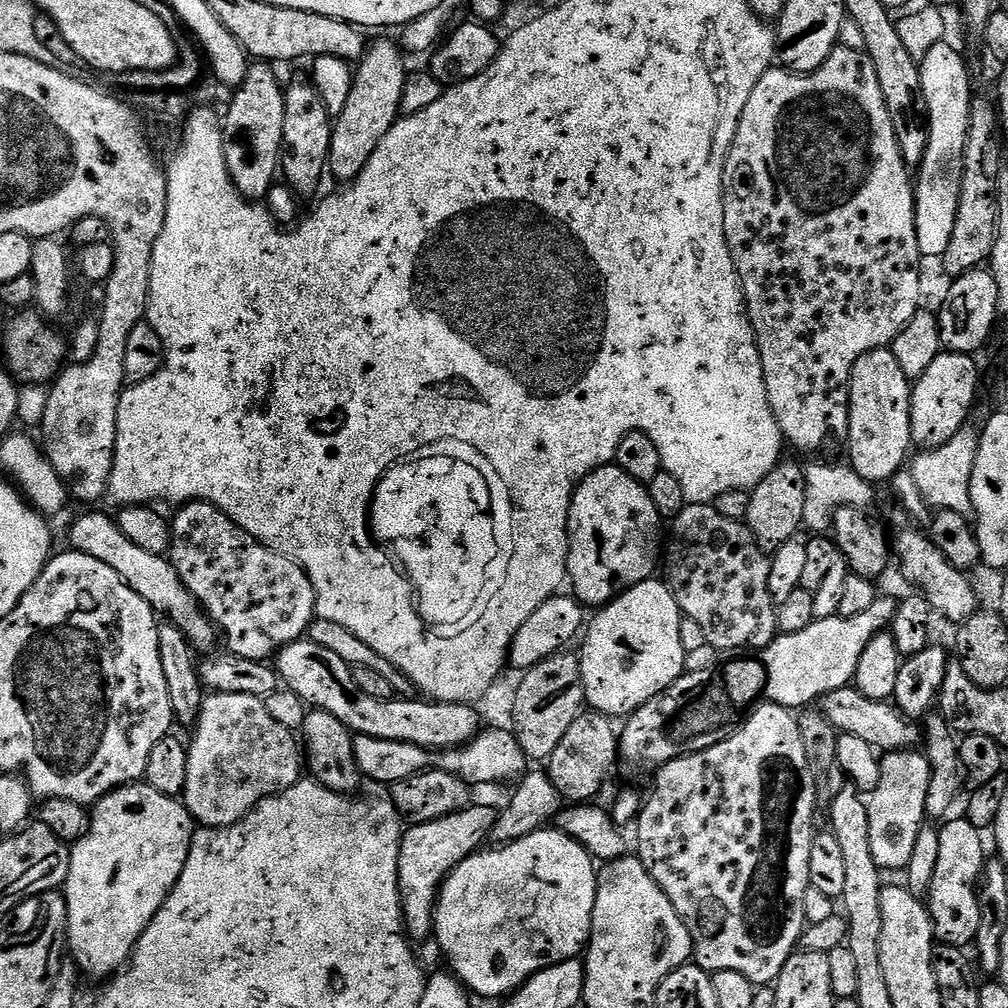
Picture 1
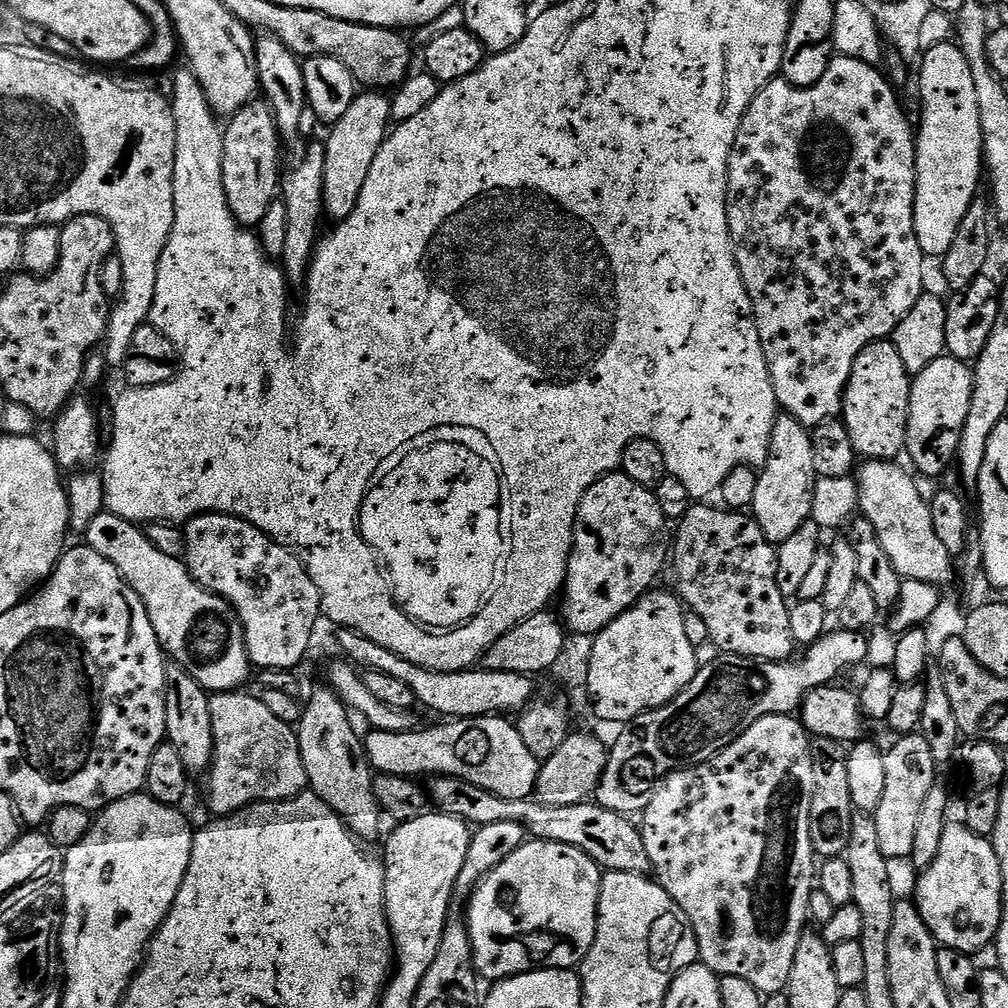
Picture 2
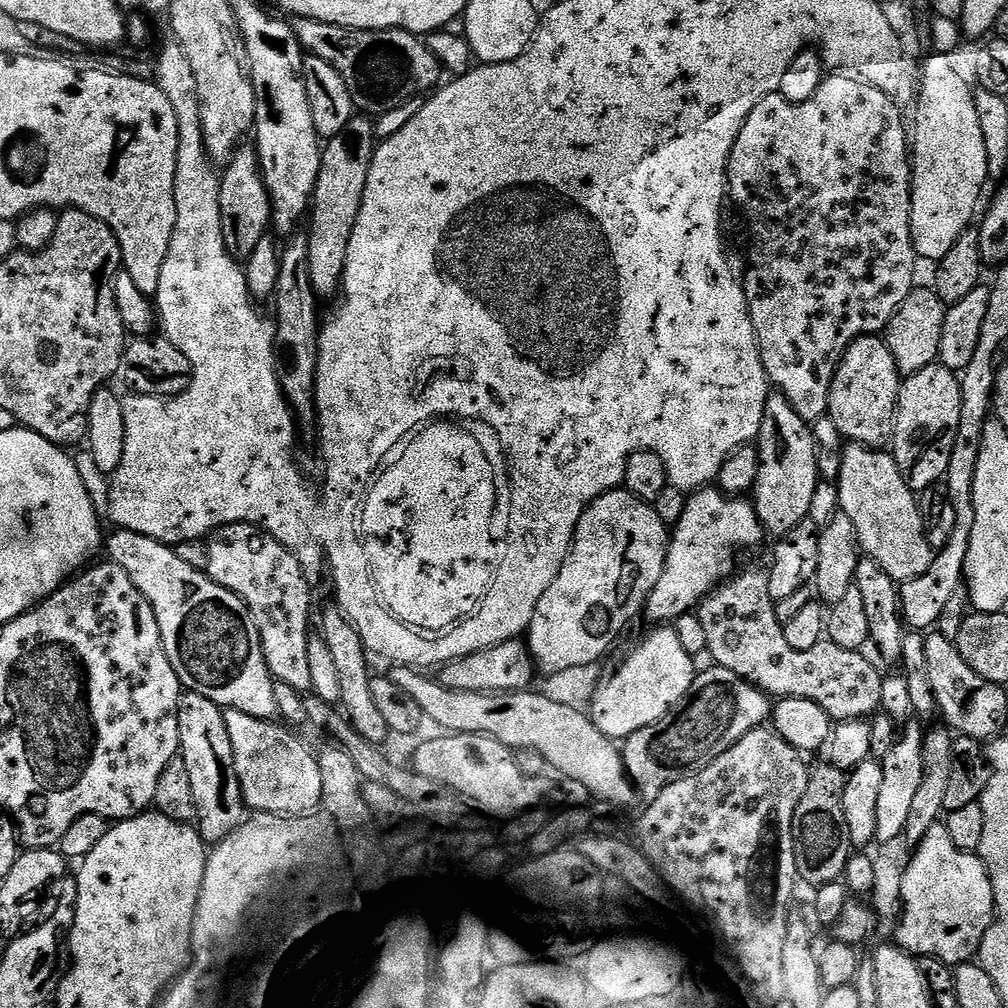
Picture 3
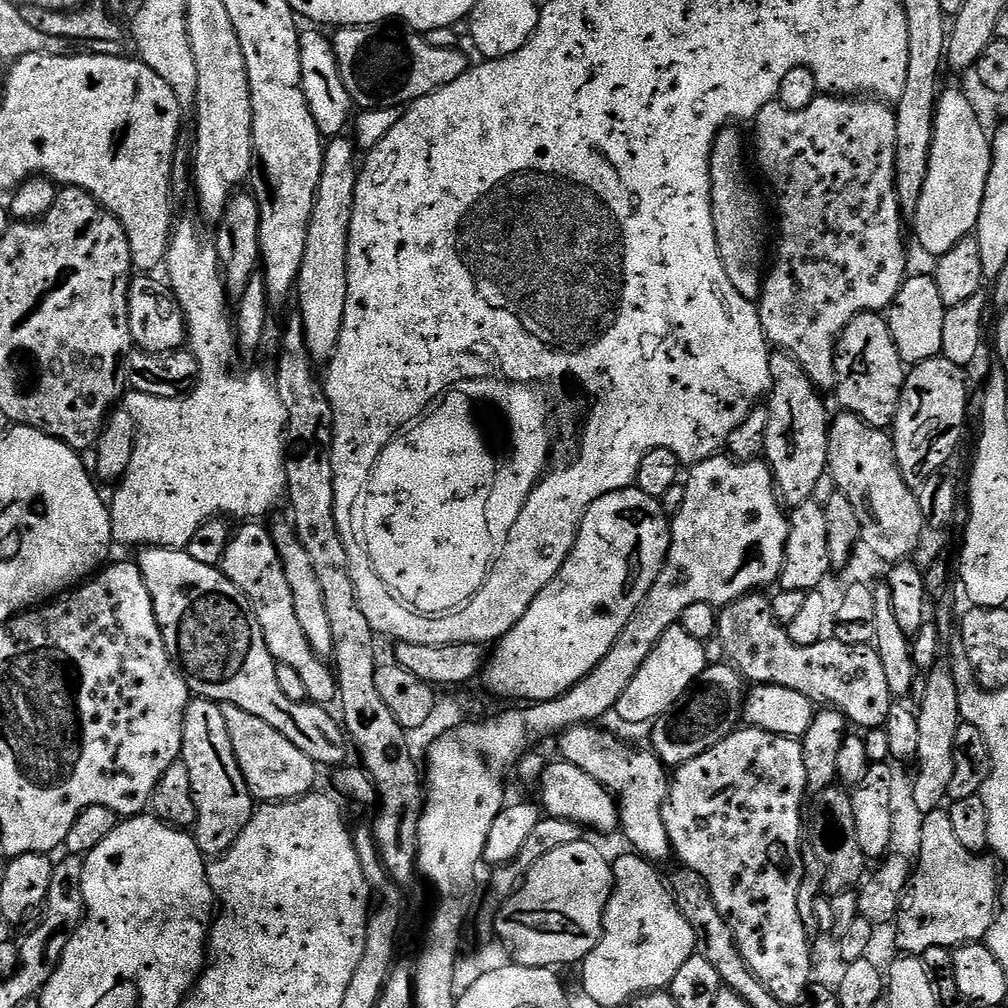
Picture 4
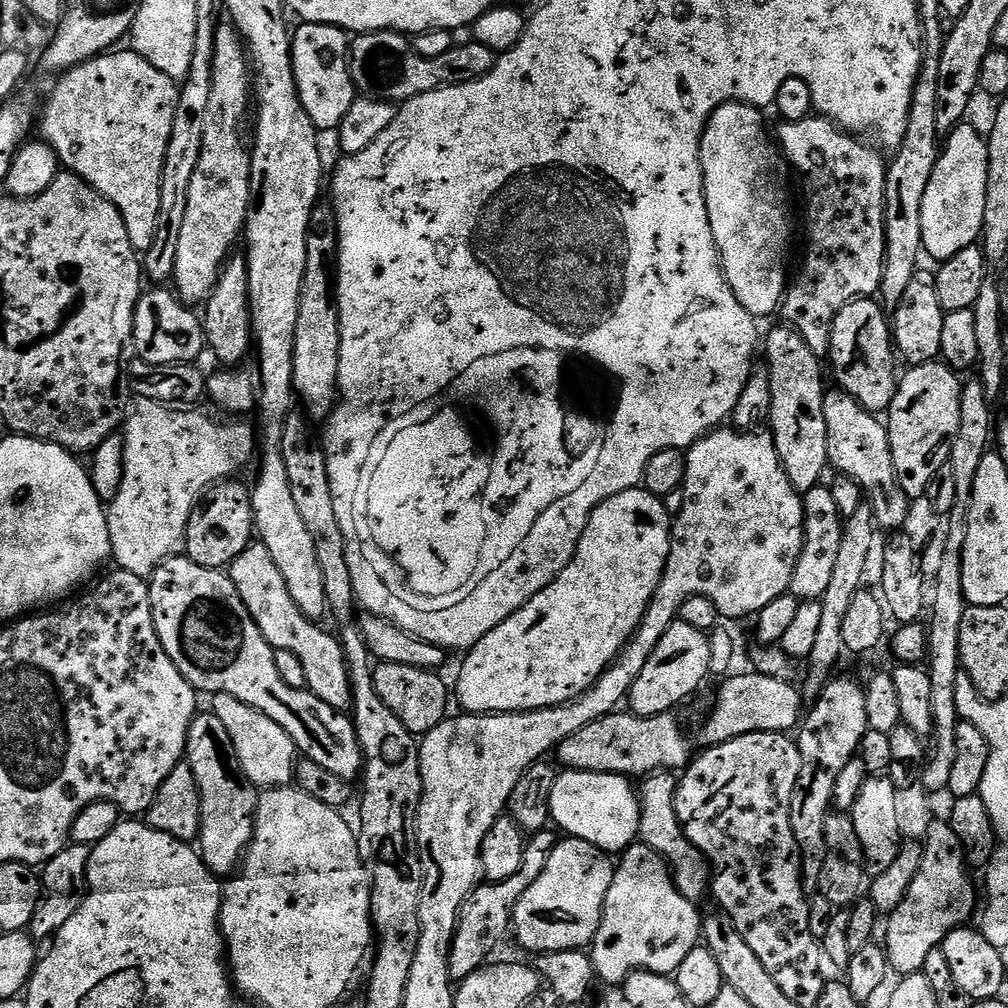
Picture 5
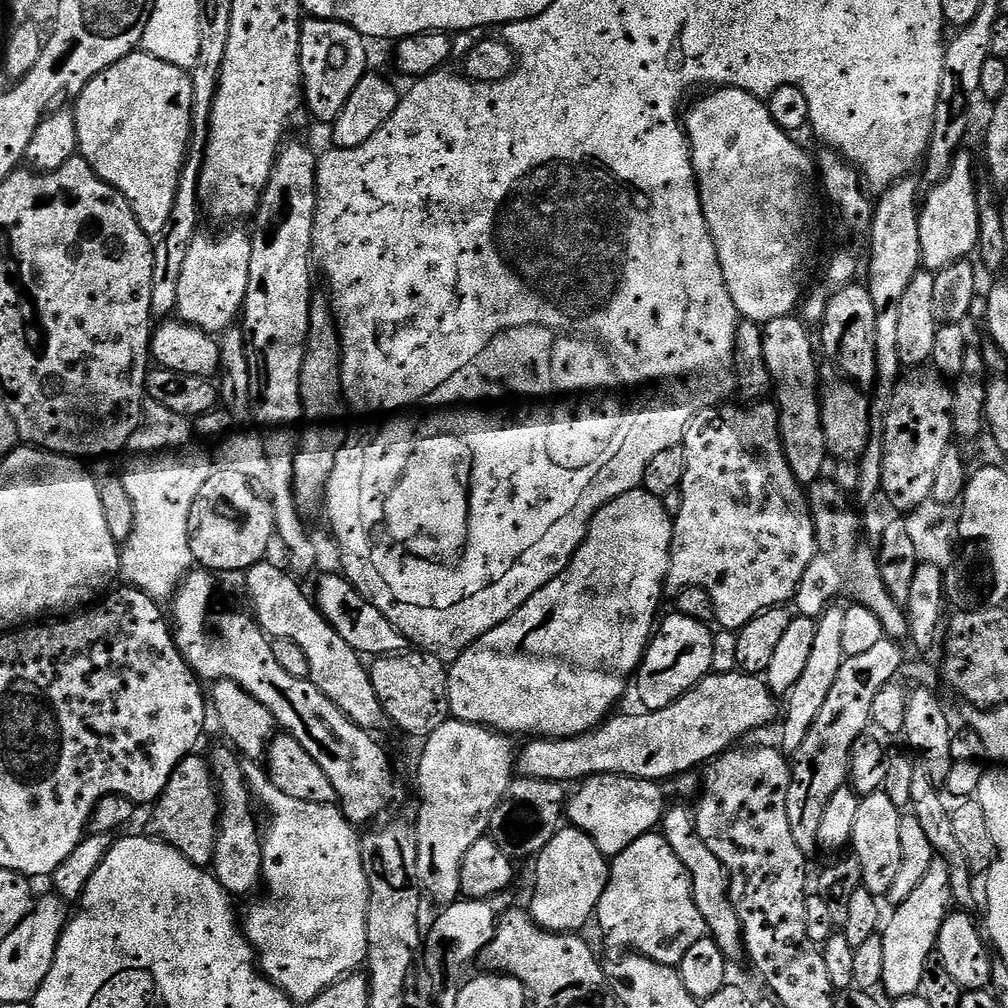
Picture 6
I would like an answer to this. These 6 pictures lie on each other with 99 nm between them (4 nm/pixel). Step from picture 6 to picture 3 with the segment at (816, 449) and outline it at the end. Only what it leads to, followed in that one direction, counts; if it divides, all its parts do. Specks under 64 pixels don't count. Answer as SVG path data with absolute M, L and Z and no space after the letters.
M780 390L773 391L766 402L766 410L762 418L758 447L760 450L760 473L756 479L754 500L758 505L759 515L773 537L785 536L794 526L798 526L812 514L814 494L821 491L820 456L816 453L816 436L811 432L809 421L800 416L798 410Z

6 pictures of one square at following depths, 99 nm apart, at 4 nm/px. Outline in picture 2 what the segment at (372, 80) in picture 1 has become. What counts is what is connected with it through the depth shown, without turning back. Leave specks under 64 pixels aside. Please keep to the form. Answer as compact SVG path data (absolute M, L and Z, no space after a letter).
M364 90L361 91L355 98L354 102L350 102L350 110L346 110L346 114L342 114L342 118L338 118L338 122L331 125L328 140L323 141L324 149L326 150L326 174L324 175L324 211L327 219L332 222L339 222L350 218L350 214L354 214L354 206L358 206L358 198L362 194L362 186L366 186L366 174L370 174L370 166L374 166L374 158L378 158L378 150L382 150L382 142L387 140L390 131L390 125L393 123L392 118L392 102L391 99L383 91L380 90Z

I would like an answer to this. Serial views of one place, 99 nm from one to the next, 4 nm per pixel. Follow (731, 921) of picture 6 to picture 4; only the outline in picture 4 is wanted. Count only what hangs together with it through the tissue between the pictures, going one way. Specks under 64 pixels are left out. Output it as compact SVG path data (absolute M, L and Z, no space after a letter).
M580 725L568 728L558 738L560 743L559 755L572 765L578 766L582 771L590 774L605 789L617 797L617 805L620 810L620 828L626 839L632 843L631 851L635 855L643 856L645 860L661 862L667 856L673 855L670 834L666 834L666 822L662 820L662 810L668 797L670 787L669 769L661 762L660 757L651 750L639 752L628 744L620 744L619 740L612 734L600 730L595 725Z

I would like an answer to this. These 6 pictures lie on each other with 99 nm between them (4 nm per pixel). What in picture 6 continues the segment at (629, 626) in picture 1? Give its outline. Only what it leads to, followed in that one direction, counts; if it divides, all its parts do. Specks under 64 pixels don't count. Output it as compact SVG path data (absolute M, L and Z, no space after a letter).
M665 615L659 621L648 650L644 653L644 659L641 660L634 676L634 692L636 688L641 702L644 703L641 705L649 712L670 706L678 698L682 698L682 694L689 692L703 676L713 671L713 629L694 618L671 615Z

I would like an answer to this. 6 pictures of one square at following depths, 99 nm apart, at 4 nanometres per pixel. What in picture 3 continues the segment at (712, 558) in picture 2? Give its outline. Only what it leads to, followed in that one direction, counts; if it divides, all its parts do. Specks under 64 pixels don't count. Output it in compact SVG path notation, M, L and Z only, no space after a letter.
M769 571L742 572L717 585L702 602L698 615L707 628L709 649L728 654L736 671L770 696L815 698L827 702L840 718L864 718L879 713L884 702L884 681L890 675L889 669L884 669L884 653L875 646L861 650L831 642L812 648L794 647L770 590Z

